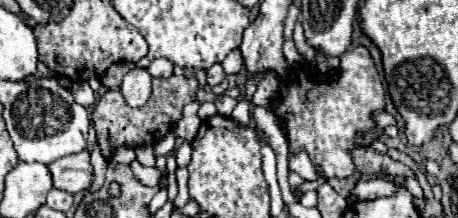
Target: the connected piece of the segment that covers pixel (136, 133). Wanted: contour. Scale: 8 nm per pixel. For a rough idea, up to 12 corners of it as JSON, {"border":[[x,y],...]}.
{"border":[[154,78],[130,108],[120,90],[94,106],[102,154],[156,144],[196,100],[196,78]]}

